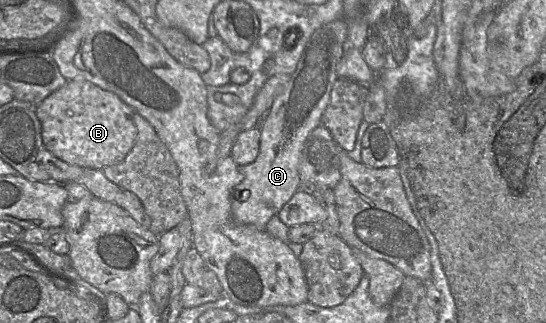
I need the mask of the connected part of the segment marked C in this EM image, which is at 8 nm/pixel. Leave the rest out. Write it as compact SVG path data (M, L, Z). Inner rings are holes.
M342 17L322 25L308 40L296 70L264 117L257 158L252 163L239 165L244 178L231 192L231 211L236 222L265 229L270 218L278 214L300 189L298 168L301 152L311 131L322 124L332 86L338 78L336 66L343 56L347 34L347 22Z

